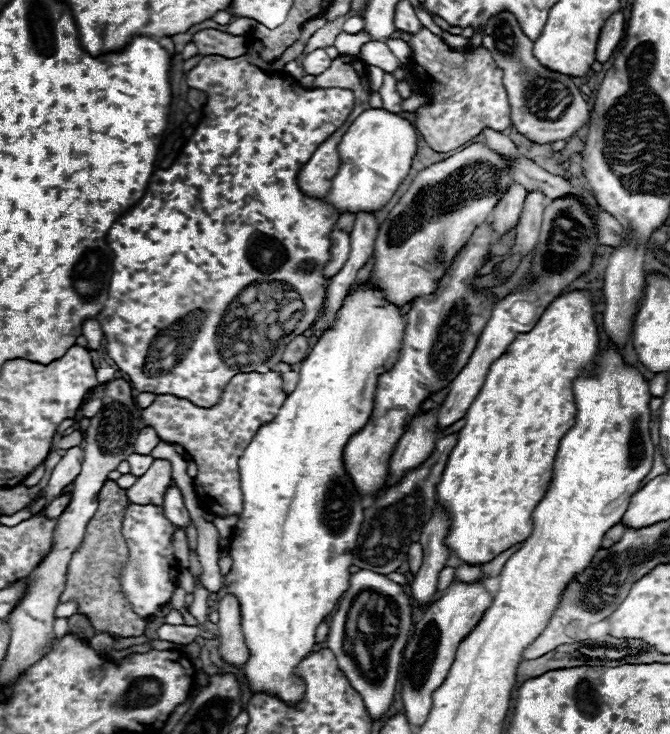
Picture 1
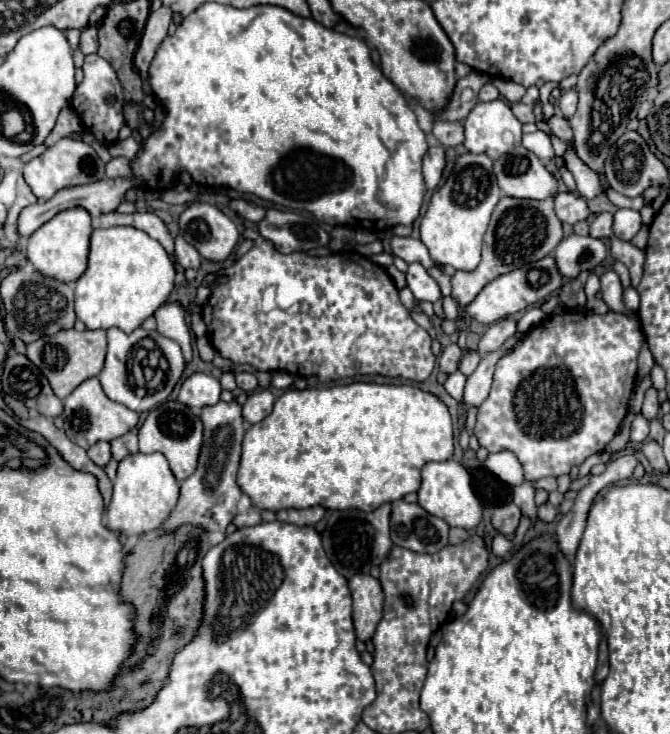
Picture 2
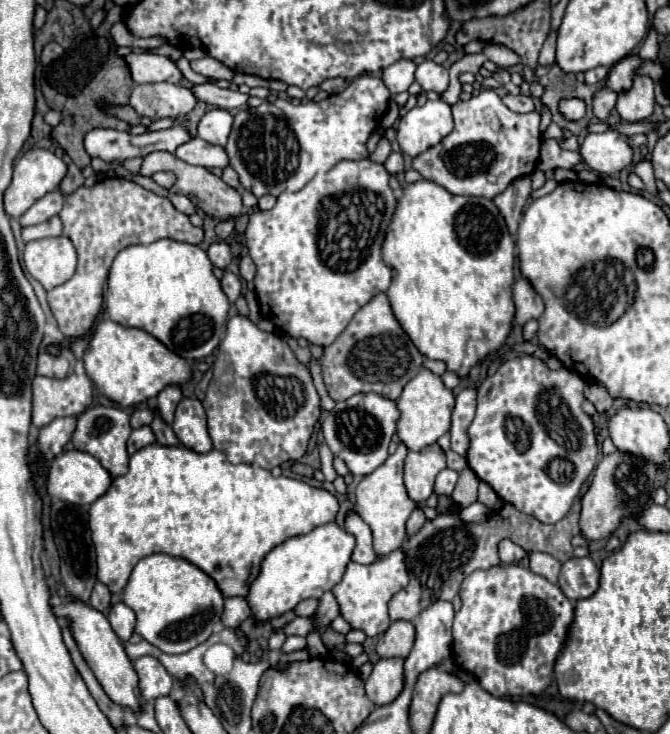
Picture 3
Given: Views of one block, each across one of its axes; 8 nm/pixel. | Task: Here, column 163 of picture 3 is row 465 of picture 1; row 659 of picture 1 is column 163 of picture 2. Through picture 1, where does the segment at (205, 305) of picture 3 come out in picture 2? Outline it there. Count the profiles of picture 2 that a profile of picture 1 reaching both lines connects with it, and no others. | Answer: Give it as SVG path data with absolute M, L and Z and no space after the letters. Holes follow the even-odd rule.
M98 228L90 238L88 268L76 282L76 316L88 330L120 328L122 332L130 334L140 328L146 318L154 316L154 312L168 300L170 292L174 290L174 274L176 272L168 254L146 232L136 228Z

